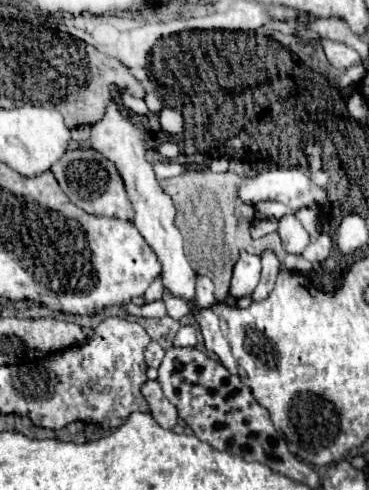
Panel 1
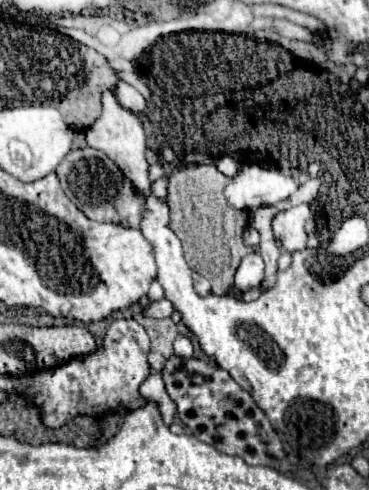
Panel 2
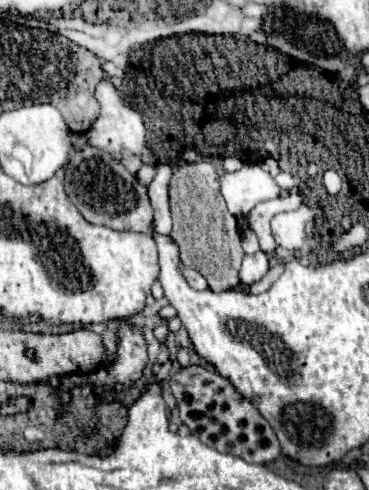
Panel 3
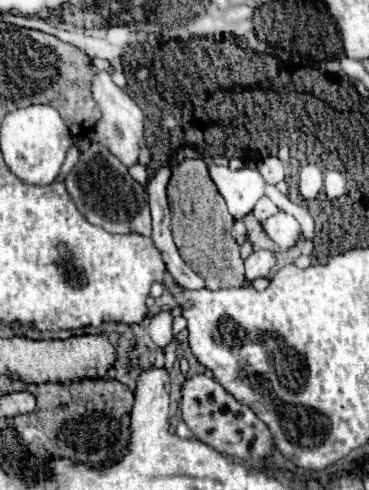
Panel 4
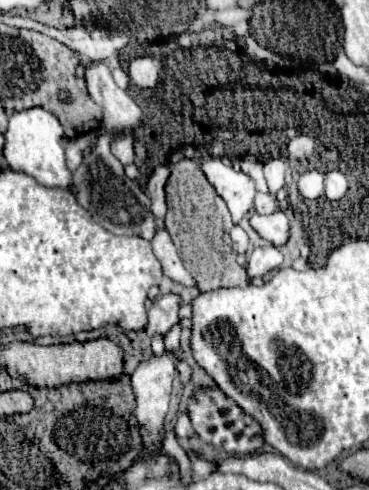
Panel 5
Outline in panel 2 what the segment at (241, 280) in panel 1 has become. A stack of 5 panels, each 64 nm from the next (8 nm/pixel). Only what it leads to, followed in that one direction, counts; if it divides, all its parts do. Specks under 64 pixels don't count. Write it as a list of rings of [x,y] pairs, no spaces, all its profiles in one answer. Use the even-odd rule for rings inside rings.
[[[252,252],[242,258],[236,272],[236,288],[246,292],[254,286],[260,286],[264,280],[264,260],[258,252]]]

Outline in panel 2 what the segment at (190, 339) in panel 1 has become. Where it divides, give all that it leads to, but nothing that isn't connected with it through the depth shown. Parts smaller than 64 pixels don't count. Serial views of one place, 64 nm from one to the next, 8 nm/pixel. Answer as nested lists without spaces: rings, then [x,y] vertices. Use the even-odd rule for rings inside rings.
[[[176,336],[176,354],[186,360],[192,356],[192,342],[186,336]]]

